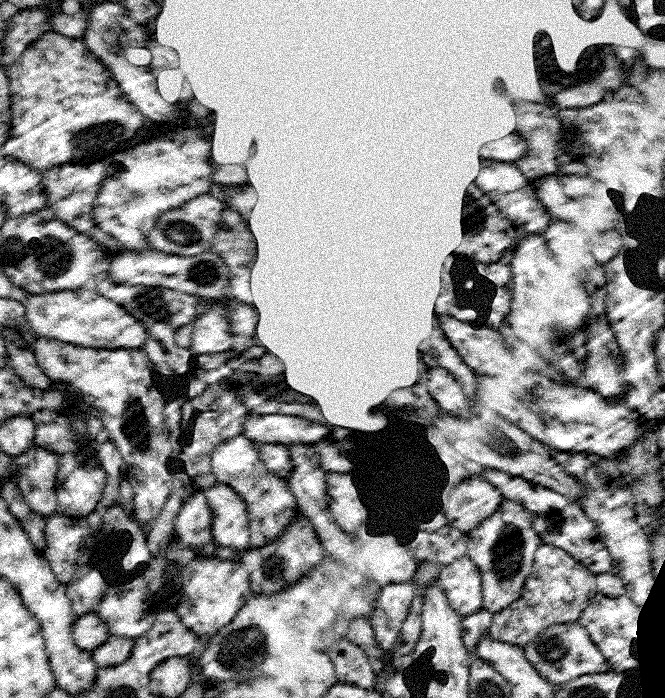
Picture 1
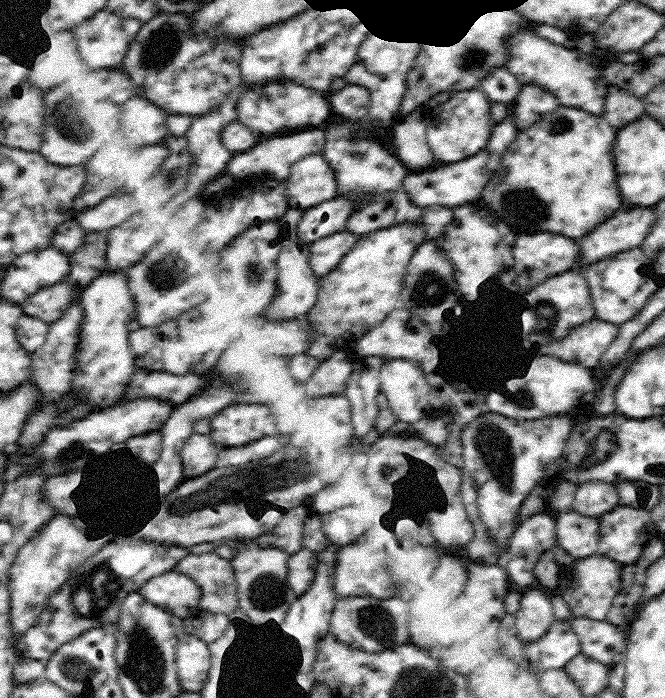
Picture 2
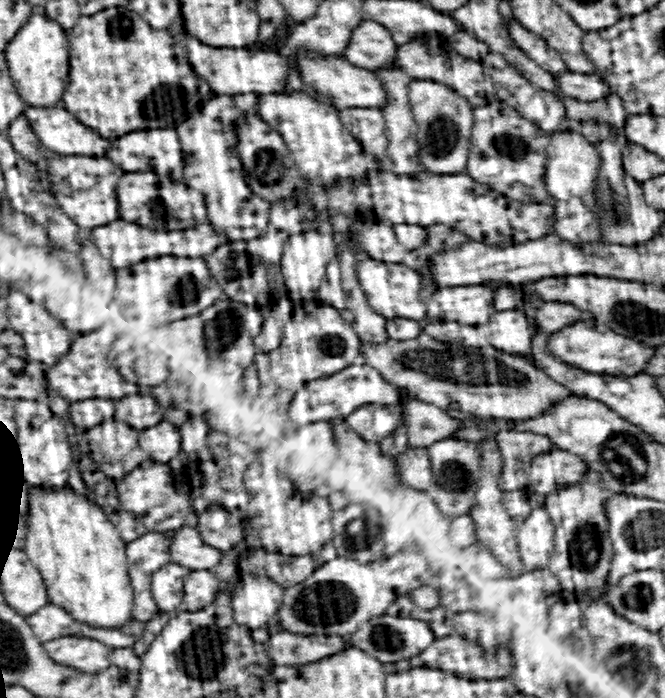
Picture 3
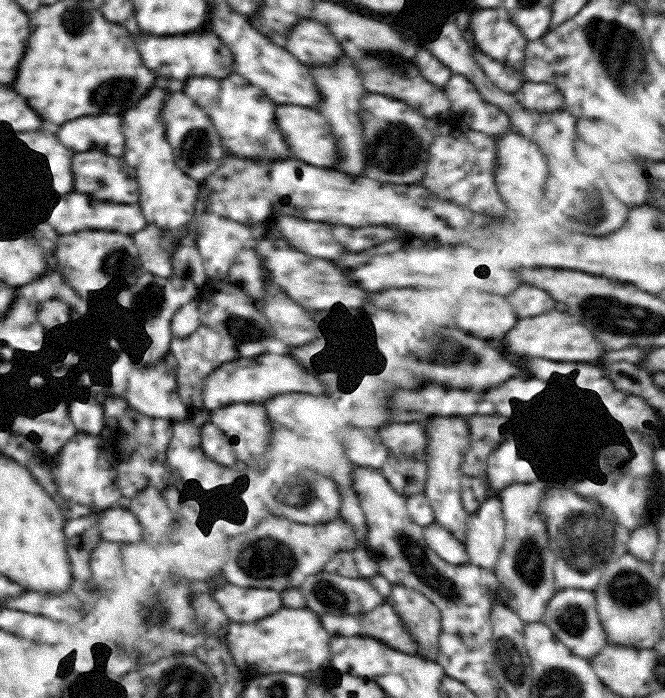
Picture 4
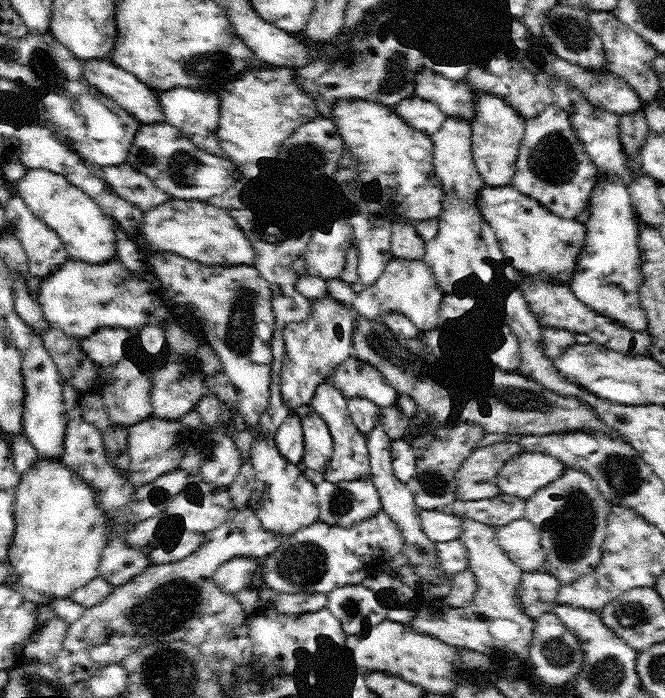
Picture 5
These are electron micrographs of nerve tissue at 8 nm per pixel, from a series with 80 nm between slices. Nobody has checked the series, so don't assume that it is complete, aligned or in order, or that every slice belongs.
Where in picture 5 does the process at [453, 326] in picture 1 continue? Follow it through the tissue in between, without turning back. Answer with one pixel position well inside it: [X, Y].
[556, 306]

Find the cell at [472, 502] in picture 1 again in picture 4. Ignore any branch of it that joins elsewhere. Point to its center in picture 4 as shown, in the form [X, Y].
[511, 462]

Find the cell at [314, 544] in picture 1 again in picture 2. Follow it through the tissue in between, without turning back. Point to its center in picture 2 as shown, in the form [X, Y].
[374, 625]

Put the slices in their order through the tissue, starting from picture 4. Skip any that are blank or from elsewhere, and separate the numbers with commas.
4, 3, 2, 5, 1

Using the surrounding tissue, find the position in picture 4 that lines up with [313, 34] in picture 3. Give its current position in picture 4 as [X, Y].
[256, 22]

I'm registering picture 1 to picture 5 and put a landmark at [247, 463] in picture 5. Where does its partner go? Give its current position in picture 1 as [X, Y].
[153, 556]

